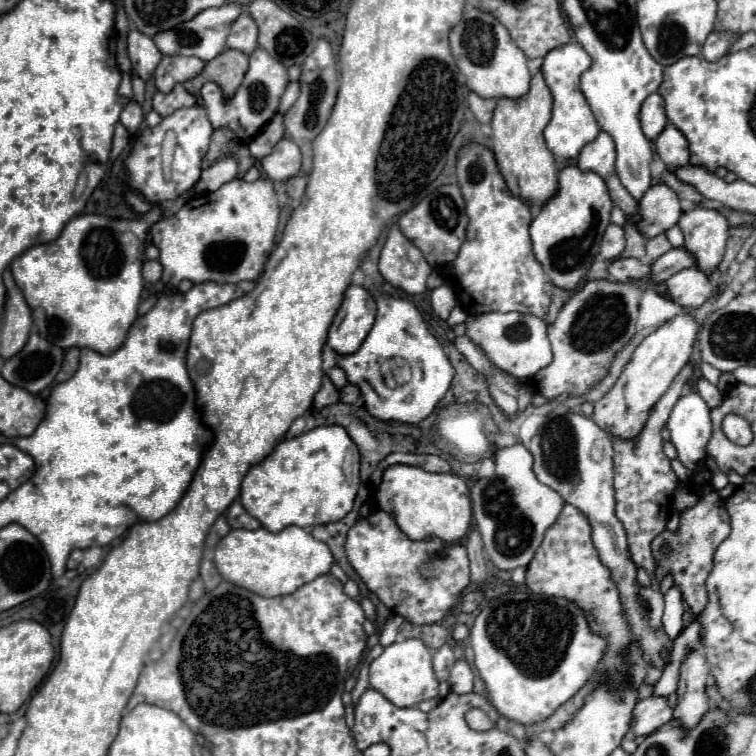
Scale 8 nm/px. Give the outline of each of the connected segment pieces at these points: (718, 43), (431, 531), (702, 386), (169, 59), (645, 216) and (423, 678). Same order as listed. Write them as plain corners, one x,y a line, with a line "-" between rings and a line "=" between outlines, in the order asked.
712,32
702,46
702,58
706,58
708,62
718,62
728,52
734,40
738,40
738,36
730,32
=
396,464
390,466
378,488
378,508
394,518
400,530
412,540
426,540
430,536
440,538
442,542
460,542
472,522
470,490
464,478
456,474
432,474
416,466
=
706,378
698,380
698,394
706,400
710,408
718,408
722,404
722,392
714,384
710,384
=
164,56
156,68
154,82
160,92
170,92
176,84
184,84
186,80
198,76
206,62
190,56
=
654,184
648,188
648,192
638,202
638,210
640,222
636,222
636,228
644,238
654,238
666,232
678,222
682,214
678,196
666,184
=
400,640
384,648
384,652
374,658
368,666
370,686
384,694
394,706
414,706
422,700
438,696
438,680
432,670
432,652
422,640

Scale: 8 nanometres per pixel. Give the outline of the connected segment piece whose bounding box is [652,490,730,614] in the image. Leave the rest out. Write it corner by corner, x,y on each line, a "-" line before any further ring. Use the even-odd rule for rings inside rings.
716,490
712,494
702,494
700,502
694,508
682,512
680,530
676,534
666,530
652,542
652,552
658,562
656,576
664,578
668,572
672,572
674,582
680,586
680,592
682,592
684,600
690,604
694,614
700,614
708,602
704,582
712,570
712,556
714,556
718,544
730,534
730,516
726,510
720,508
720,500
716,500
716,498
718,498
-
664,544
670,546
668,554
662,552

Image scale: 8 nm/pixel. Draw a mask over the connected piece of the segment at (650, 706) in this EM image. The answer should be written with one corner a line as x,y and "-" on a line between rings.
650,696
640,700
632,712
632,734
634,736
650,736
666,722
672,720
672,708
666,704
666,698

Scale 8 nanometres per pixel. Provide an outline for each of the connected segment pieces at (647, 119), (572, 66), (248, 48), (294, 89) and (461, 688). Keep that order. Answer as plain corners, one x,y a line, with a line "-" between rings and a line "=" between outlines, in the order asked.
650,94
640,110
640,124
642,132
648,140
654,140
668,124
666,114
664,114
664,100
660,94
=
574,42
558,46
544,56
540,72
542,72
542,76
546,80
546,86
550,88
552,98
554,98
552,120
544,130
544,138
546,138
546,144
548,144
550,152
556,158
564,158
564,160
576,158
580,154
580,150
588,142
592,142
596,138
596,134
600,132
600,128
596,124
596,118
594,118
594,114
592,114
592,110
590,110
582,90
580,90
580,74
584,70
588,70
590,64
592,64
592,60
586,54
586,50
580,44
574,44
=
248,12
240,14
240,18
232,24
226,46
232,50
242,50
248,56
258,48
258,26
=
290,82
290,86
286,88
286,92
280,100
280,112
286,114
290,110
290,106
296,102
296,98
298,98
298,82
=
458,660
452,666
448,682
450,682
452,692
456,692
456,694
468,694
468,692
472,692
474,674
472,674
472,670
470,670
470,666
468,666
466,660

